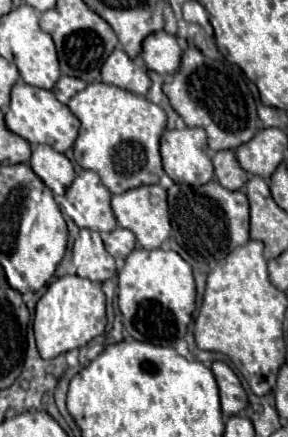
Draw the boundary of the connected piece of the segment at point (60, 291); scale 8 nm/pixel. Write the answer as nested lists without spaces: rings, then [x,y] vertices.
[[[60,276],[52,282],[46,294],[36,304],[34,314],[34,336],[38,344],[38,352],[42,358],[50,360],[58,354],[64,354],[74,348],[86,346],[92,338],[100,336],[106,328],[106,308],[104,308],[104,292],[98,282],[80,276]]]

